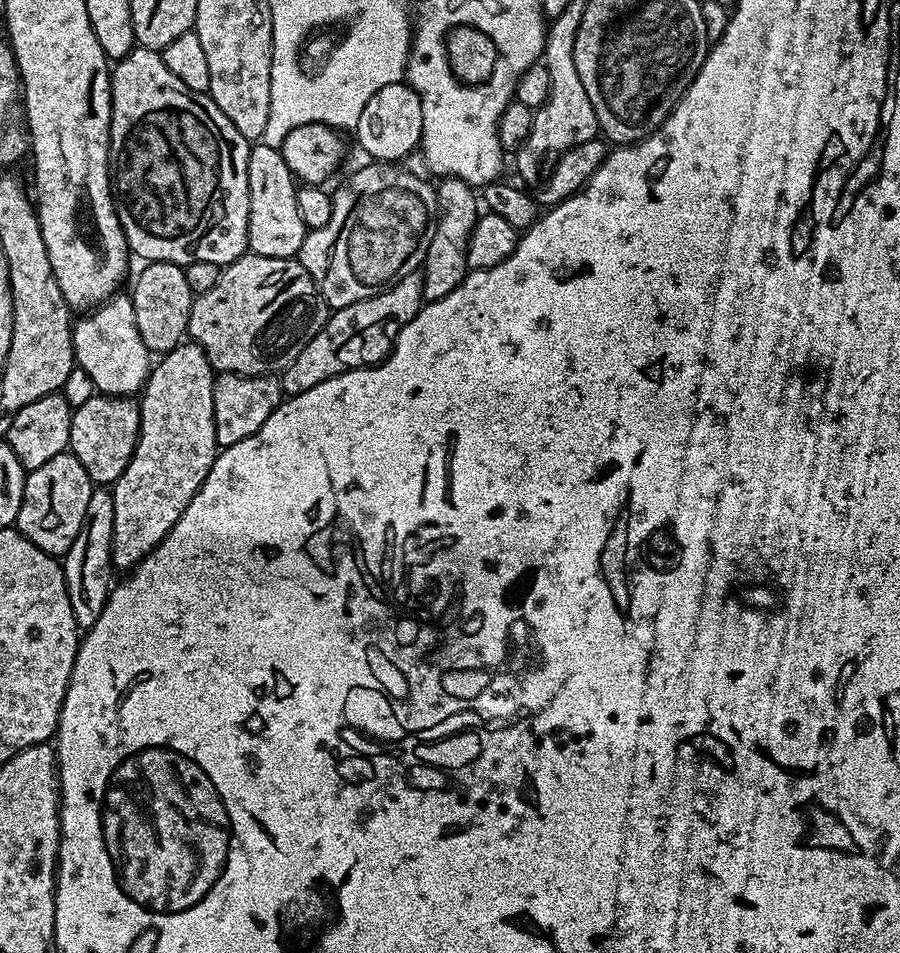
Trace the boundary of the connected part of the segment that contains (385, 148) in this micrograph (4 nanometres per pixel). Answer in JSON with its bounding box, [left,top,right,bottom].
[354,82,422,163]

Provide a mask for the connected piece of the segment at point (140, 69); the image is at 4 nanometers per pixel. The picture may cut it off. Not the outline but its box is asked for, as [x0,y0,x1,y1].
[110,47,250,266]

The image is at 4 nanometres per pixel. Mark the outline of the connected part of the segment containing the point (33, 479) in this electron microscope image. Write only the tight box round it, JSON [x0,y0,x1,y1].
[15,450,93,558]

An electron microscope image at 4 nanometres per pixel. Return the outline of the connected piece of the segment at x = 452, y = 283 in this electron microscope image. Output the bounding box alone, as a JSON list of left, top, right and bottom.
[422,176,478,301]

